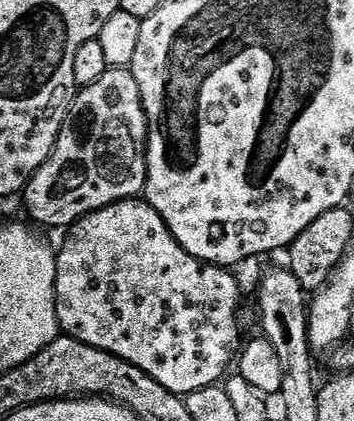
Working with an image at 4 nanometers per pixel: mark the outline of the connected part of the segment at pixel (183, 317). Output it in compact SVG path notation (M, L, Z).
M145 199L121 200L104 210L96 210L85 216L83 220L77 220L75 224L70 225L65 236L66 241L63 242L62 249L59 247L56 252L58 261L56 262L56 286L54 287L58 326L65 335L76 338L88 346L96 346L96 350L116 354L116 358L124 358L124 362L132 362L132 366L144 370L144 374L148 374L148 378L160 382L160 386L164 386L164 390L183 398L196 390L215 387L221 381L218 379L229 368L231 371L244 340L242 328L238 325L238 307L242 304L242 288L238 285L237 278L233 276L235 273L229 268L221 268L218 264L206 264L202 260L192 258L192 254L188 254L188 250L184 250L180 246L180 242L176 242L176 238L160 218L160 214L156 214L154 207L146 203Z

